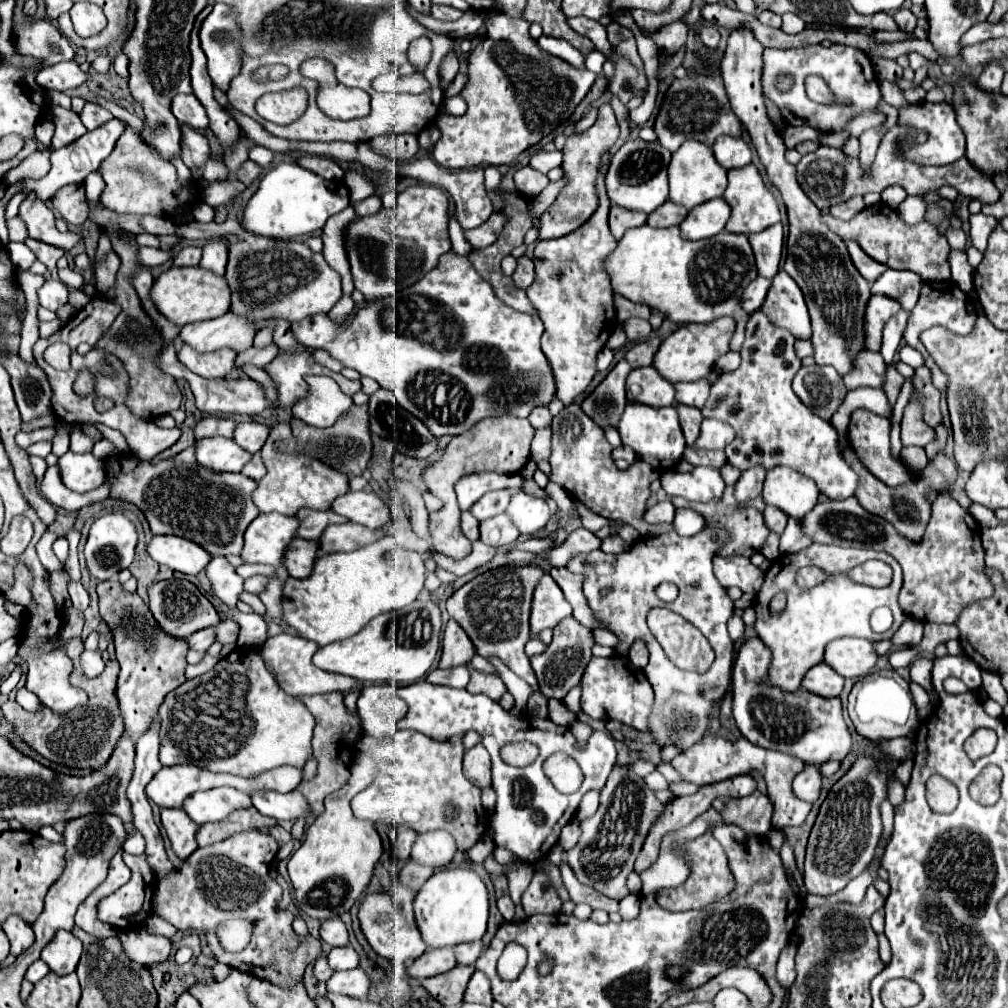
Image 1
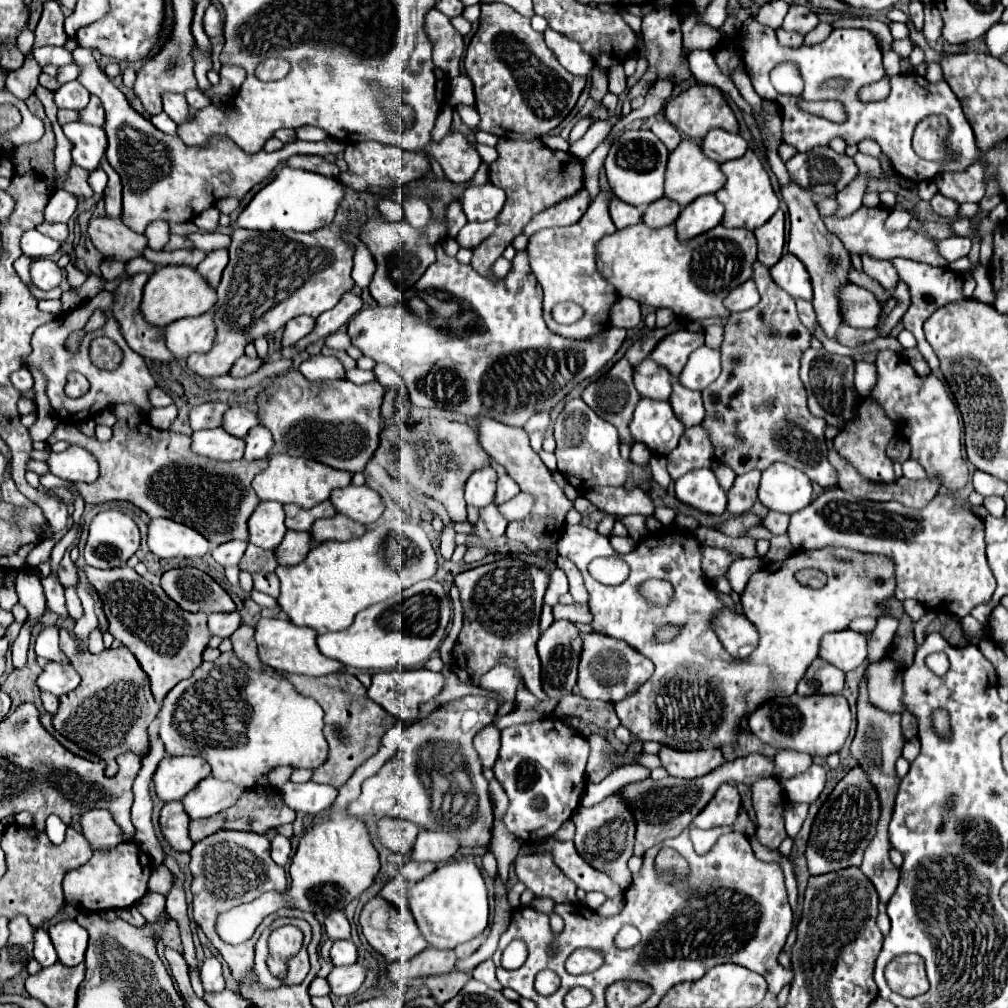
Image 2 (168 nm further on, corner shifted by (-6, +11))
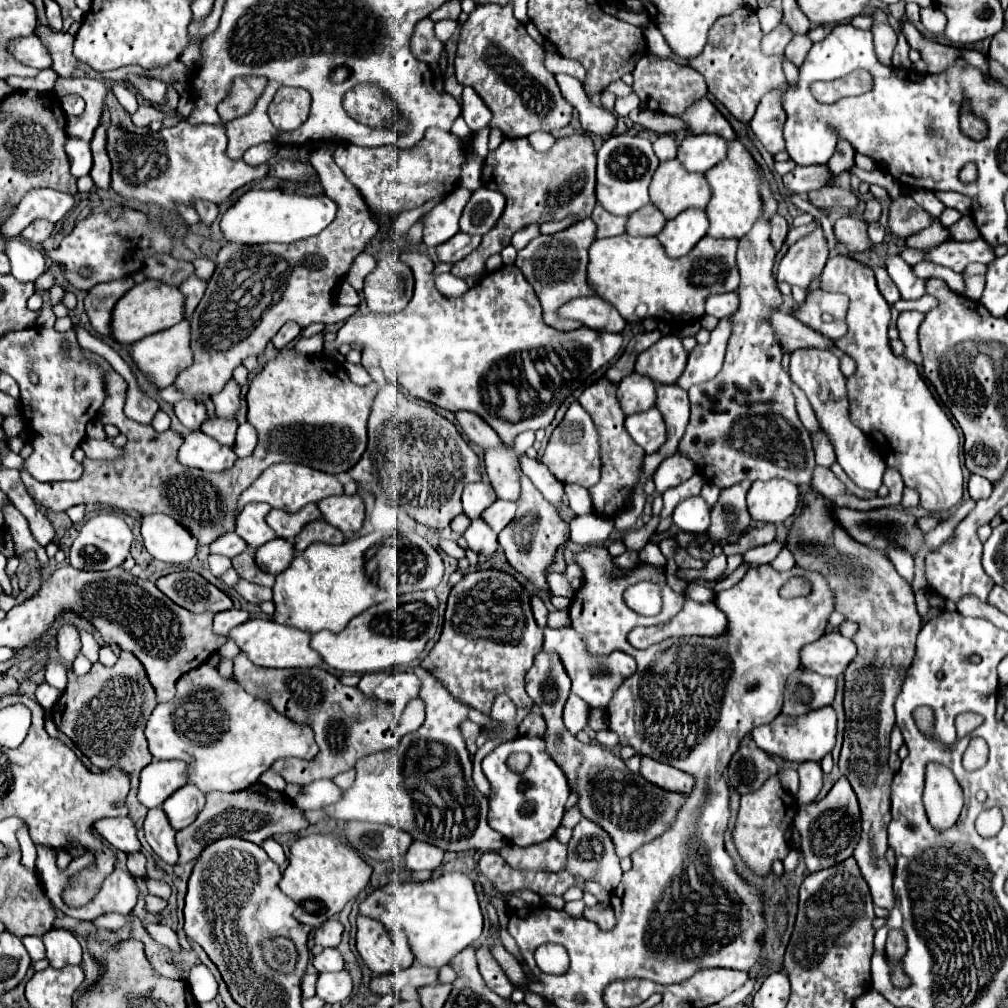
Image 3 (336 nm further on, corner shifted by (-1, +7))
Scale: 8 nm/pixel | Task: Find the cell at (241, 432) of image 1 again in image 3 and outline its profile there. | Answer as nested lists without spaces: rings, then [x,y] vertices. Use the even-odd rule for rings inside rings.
[[[211,418],[211,420],[203,422],[203,426],[201,426],[203,434],[211,436],[213,440],[217,440],[219,444],[225,444],[225,446],[233,446],[235,430],[237,430],[237,422],[223,420],[223,418]]]

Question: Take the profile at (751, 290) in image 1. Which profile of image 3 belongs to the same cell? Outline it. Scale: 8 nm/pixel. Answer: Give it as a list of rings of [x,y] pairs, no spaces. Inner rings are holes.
[[[727,292],[727,294],[717,294],[707,298],[705,302],[705,314],[711,314],[715,318],[725,318],[735,314],[735,310],[739,308],[739,296],[737,292]]]

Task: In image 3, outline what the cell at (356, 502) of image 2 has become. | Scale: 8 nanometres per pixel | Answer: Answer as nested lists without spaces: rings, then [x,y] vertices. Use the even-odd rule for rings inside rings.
[[[357,494],[323,498],[317,502],[317,508],[321,510],[323,518],[341,532],[357,532],[365,518],[365,504]]]

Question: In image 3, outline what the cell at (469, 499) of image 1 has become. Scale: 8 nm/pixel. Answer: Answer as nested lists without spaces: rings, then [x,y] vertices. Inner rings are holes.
[[[473,482],[467,484],[463,490],[463,512],[475,520],[481,516],[485,508],[489,508],[497,500],[495,490],[485,482]]]

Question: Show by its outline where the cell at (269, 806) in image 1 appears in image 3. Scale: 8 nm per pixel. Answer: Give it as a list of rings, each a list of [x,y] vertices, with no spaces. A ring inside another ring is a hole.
[[[315,780],[303,786],[295,804],[305,812],[305,810],[317,810],[335,804],[339,802],[339,798],[343,798],[343,790],[339,790],[339,786],[335,786],[333,780]]]

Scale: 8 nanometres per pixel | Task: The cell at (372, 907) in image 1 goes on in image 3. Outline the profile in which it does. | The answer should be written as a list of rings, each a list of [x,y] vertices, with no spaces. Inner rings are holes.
[[[357,918],[357,952],[373,976],[401,972],[413,964],[407,940],[397,944],[389,932],[375,920]]]

